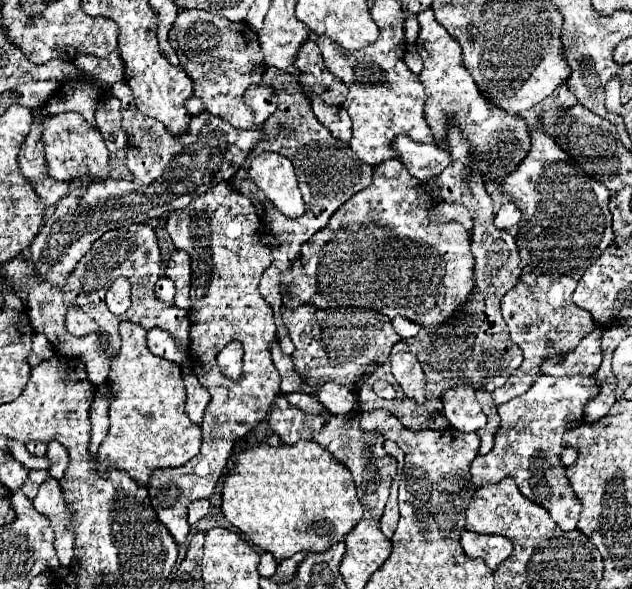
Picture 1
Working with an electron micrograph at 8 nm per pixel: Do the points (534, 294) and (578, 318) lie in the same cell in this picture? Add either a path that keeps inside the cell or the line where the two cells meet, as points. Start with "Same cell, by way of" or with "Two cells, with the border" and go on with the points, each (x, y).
Same cell, by way of (543, 303), (561, 321)

